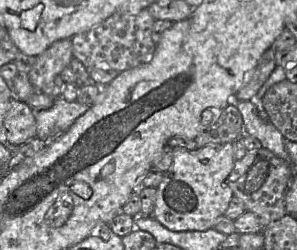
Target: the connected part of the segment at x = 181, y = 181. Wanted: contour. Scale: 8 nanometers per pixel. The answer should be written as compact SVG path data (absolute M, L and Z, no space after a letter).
M232 143L211 144L194 150L173 149L173 162L156 188L152 218L175 232L205 231L214 227L234 197L229 183L235 158Z

